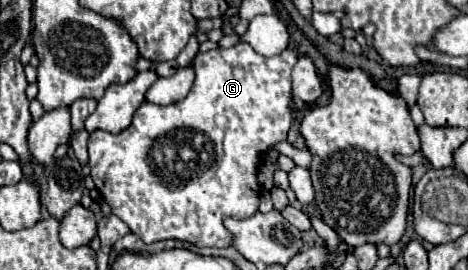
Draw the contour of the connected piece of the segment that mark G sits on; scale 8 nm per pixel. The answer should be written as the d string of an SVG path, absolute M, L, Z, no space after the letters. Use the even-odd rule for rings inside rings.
M236 43L230 49L198 53L194 59L196 79L184 101L164 107L142 103L134 113L130 127L124 131L116 135L106 131L90 133L90 177L112 213L144 243L180 239L198 247L228 247L232 243L232 233L222 225L222 219L246 219L258 211L260 185L256 173L260 153L274 143L284 141L292 125L290 71L296 61L298 55L290 47L268 59L258 55L246 43ZM156 151L162 151L164 159L156 159Z

